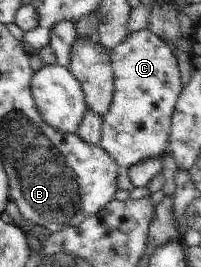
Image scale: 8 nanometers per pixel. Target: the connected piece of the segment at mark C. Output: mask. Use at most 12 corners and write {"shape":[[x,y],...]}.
{"shape":[[147,28],[109,52],[98,145],[121,169],[163,157],[184,88]]}

